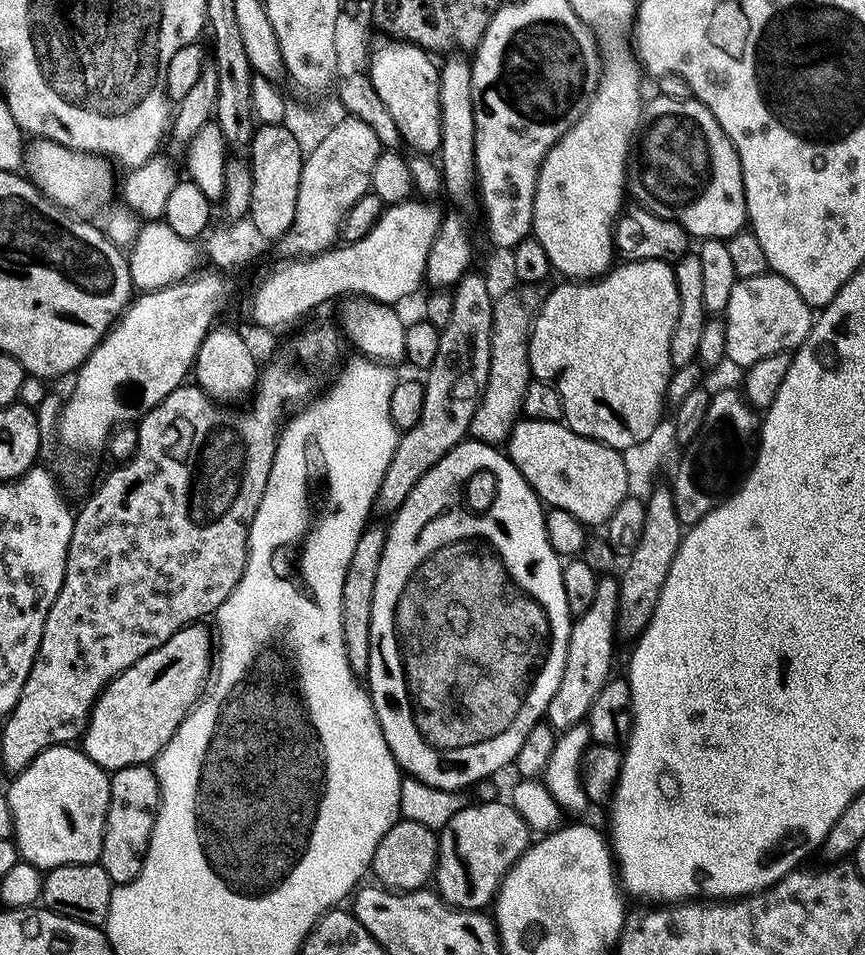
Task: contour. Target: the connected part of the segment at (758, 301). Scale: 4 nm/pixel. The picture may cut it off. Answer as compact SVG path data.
M768 270L762 276L737 279L734 290L730 290L730 302L722 317L726 324L725 357L737 364L740 370L746 369L770 354L792 352L810 334L814 323L813 309L786 282L786 278Z

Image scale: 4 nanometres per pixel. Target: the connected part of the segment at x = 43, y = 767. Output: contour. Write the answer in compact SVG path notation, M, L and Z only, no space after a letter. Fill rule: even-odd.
M56 744L53 748L42 750L21 772L15 773L11 777L12 785L6 789L6 795L12 811L12 830L19 859L39 870L67 864L97 863L110 802L109 779L109 773L98 767L84 751L67 744Z

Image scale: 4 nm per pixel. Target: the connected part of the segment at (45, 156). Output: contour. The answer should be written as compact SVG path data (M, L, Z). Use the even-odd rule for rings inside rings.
M33 139L26 148L27 175L33 184L59 208L72 214L88 214L84 212L96 212L100 207L104 208L112 200L112 191L117 191L118 180L112 177L113 165L105 157L93 156L91 152L73 152L72 149L56 144L52 140Z

